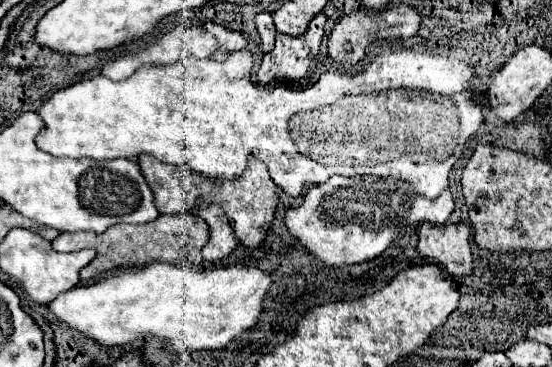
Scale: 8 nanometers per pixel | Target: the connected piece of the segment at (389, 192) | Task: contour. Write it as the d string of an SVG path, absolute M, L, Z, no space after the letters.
M331 176L317 190L309 192L301 206L289 208L285 214L285 226L301 240L315 258L329 266L361 264L383 254L401 226L417 226L429 222L441 226L453 212L453 198L449 190L443 190L435 200L415 194L411 184L383 176Z

